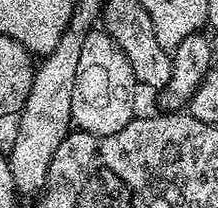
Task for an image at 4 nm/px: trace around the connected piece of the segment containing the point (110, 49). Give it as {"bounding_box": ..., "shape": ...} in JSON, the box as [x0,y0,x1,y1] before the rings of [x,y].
{"bounding_box":[72,28,137,136],"shape":[[[92,28],[89,36],[85,36],[81,60],[77,64],[77,80],[73,84],[72,123],[86,134],[109,136],[113,132],[121,132],[121,128],[125,128],[125,124],[136,117],[135,90],[137,83],[125,52],[121,52],[106,29]]]}

